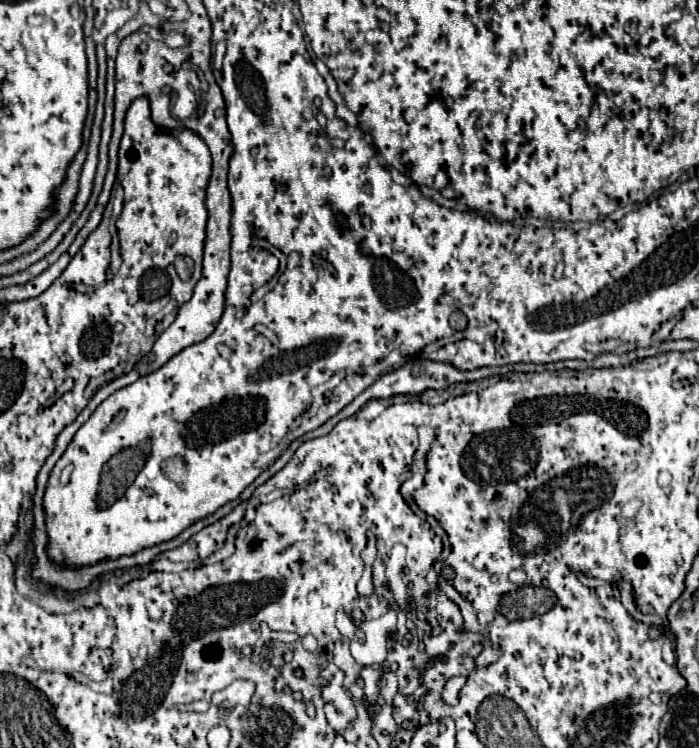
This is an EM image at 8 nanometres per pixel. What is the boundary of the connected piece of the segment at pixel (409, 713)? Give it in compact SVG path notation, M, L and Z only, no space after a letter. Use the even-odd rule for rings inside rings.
M397 693L393 699L393 717L399 728L404 720L418 720L418 710L417 707L412 705L406 696ZM396 716L397 719L396 719Z

